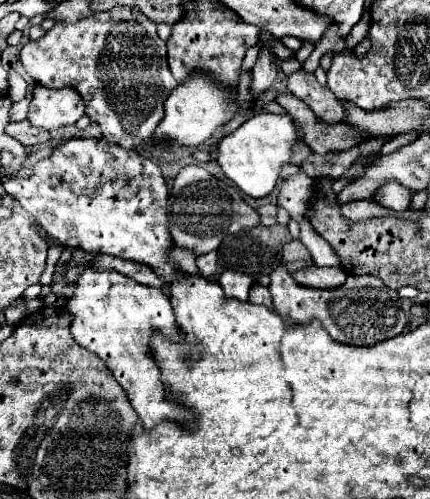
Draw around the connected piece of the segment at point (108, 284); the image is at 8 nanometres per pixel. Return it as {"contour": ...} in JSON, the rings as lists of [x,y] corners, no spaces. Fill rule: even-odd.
{"contour":[[[82,266],[74,284],[74,294],[66,302],[66,310],[74,316],[70,324],[72,338],[106,362],[114,378],[126,390],[132,408],[144,420],[146,430],[156,426],[160,420],[188,422],[190,412],[186,408],[164,402],[160,370],[148,350],[152,330],[162,332],[170,340],[180,340],[178,328],[174,328],[174,312],[164,290],[138,284],[116,270]]]}

